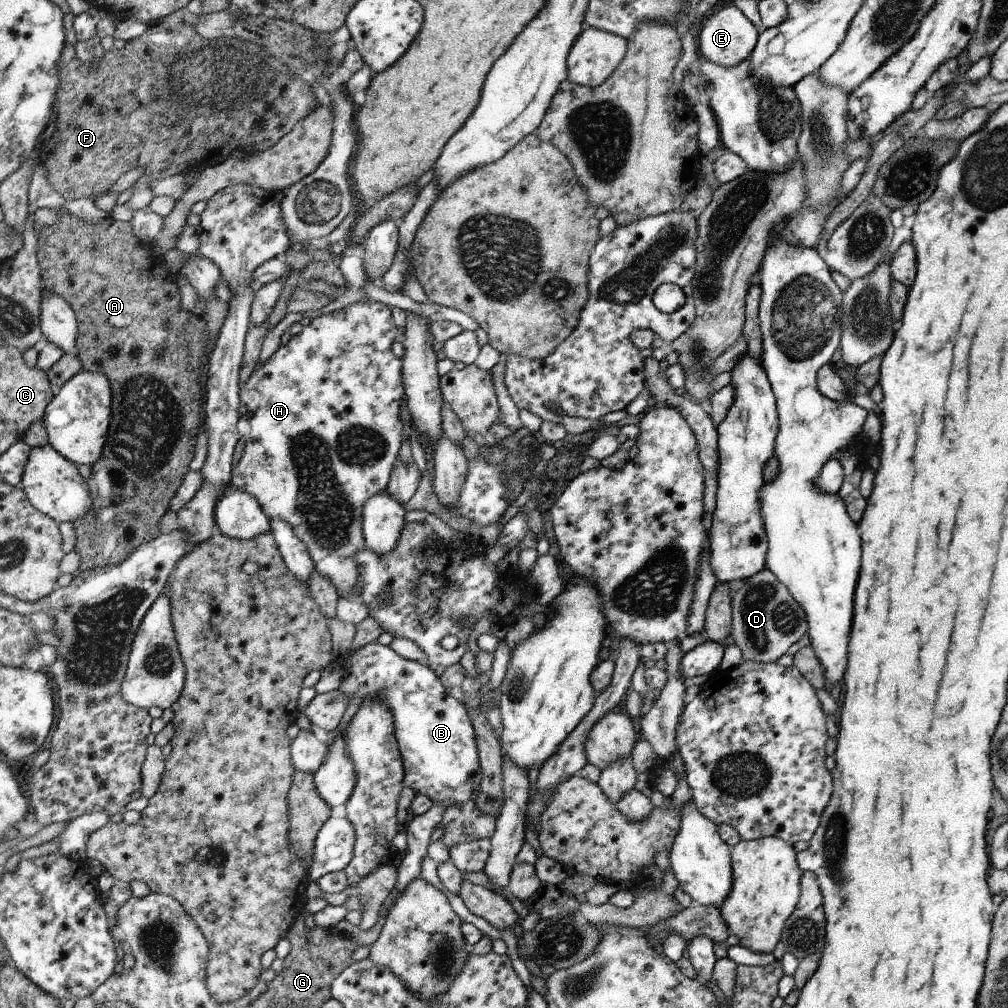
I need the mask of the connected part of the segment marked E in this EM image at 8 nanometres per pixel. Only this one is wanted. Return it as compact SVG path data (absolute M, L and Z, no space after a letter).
M726 2L715 6L705 16L697 40L698 52L706 60L723 67L733 67L748 59L756 46L759 32L735 5Z

